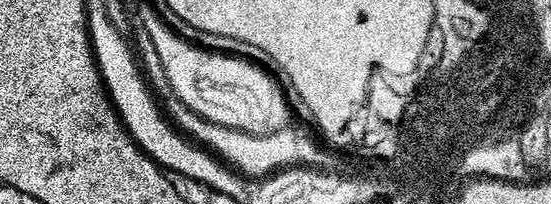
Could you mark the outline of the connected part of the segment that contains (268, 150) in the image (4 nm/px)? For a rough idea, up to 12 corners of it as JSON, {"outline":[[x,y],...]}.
{"outline":[[150,31],[134,45],[155,96],[193,142],[252,179],[296,165],[300,137],[207,121],[174,95]]}

